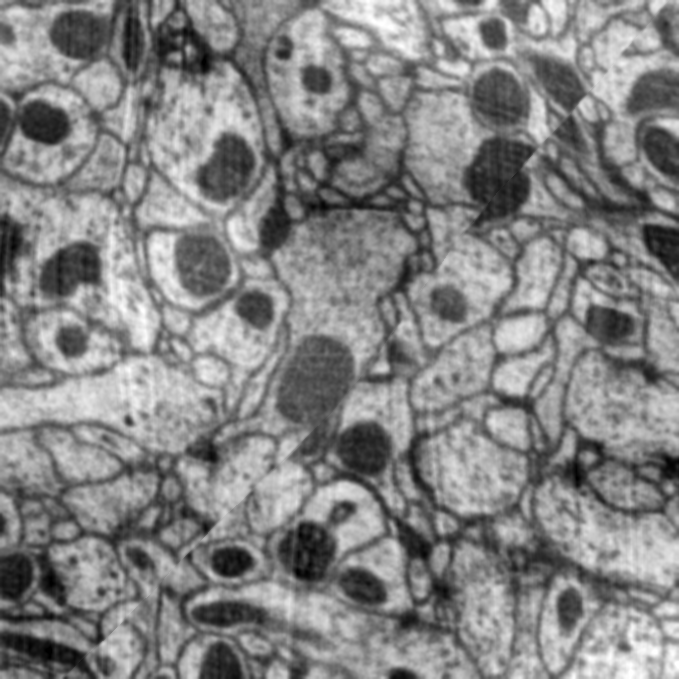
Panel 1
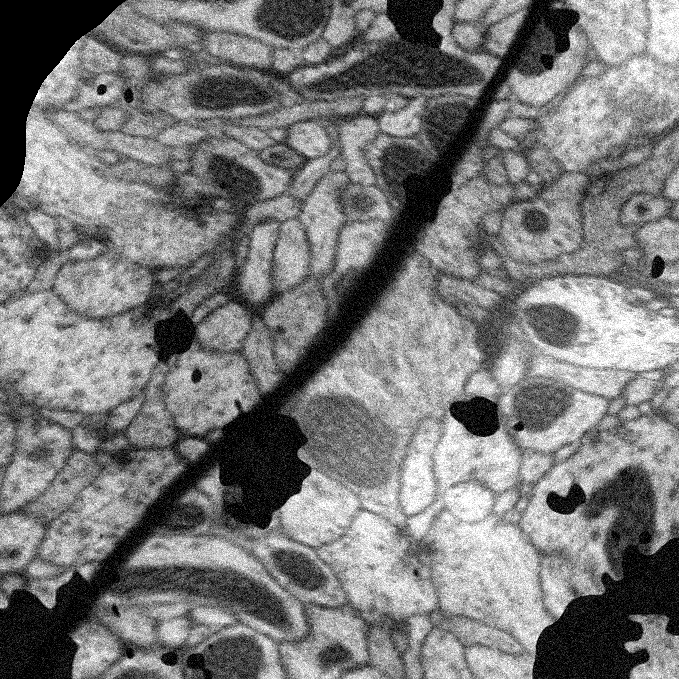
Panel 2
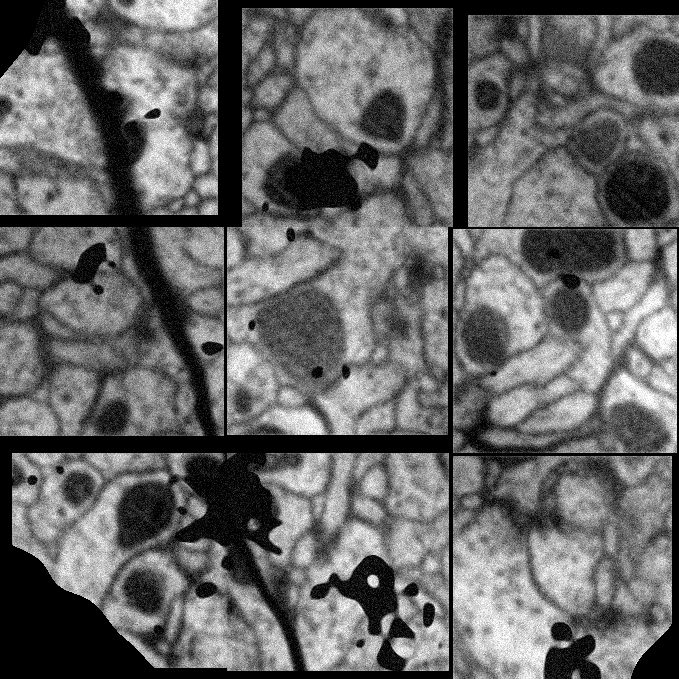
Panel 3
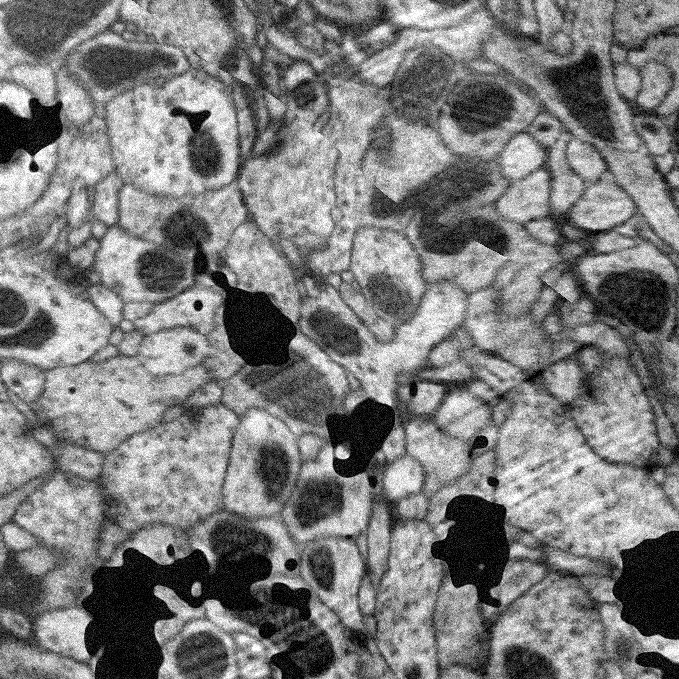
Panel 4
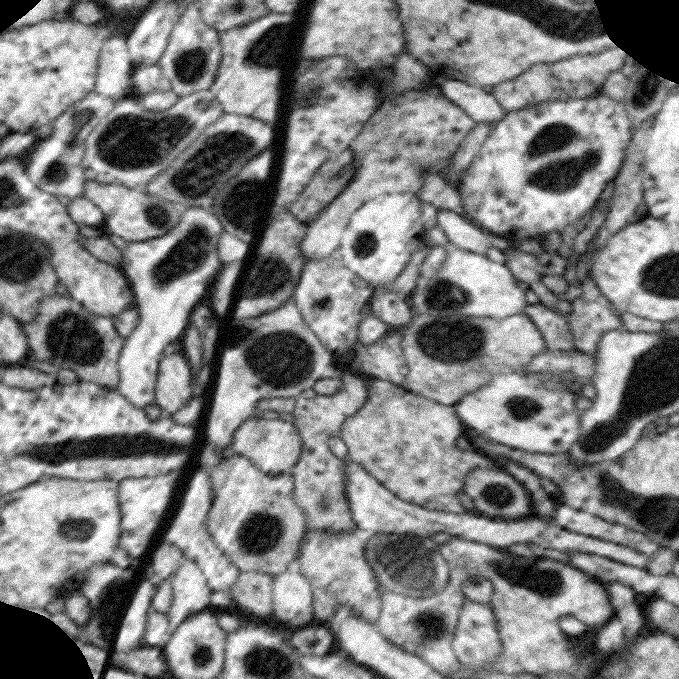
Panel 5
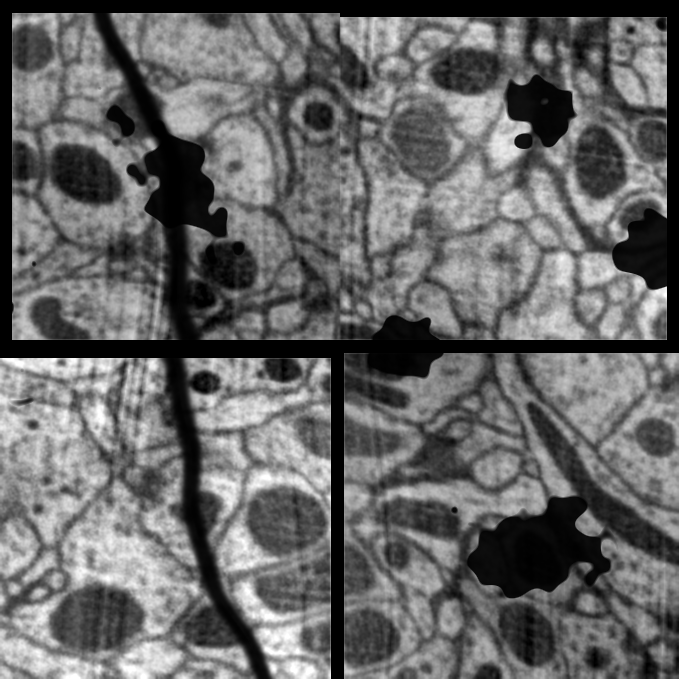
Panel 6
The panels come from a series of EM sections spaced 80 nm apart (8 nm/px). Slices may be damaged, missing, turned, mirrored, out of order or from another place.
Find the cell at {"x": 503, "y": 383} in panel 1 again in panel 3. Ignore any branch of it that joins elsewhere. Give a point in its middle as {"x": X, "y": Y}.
{"x": 569, "y": 412}

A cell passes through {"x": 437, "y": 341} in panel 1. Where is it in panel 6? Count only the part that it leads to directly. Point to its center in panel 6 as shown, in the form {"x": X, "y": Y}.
{"x": 430, "y": 302}

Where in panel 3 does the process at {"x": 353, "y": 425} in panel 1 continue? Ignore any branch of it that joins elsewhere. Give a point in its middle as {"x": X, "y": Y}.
{"x": 356, "y": 388}

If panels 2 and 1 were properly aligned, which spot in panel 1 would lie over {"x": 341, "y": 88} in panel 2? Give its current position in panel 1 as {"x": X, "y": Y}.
{"x": 595, "y": 179}

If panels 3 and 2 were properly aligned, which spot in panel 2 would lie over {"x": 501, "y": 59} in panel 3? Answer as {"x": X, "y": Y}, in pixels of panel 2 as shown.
{"x": 566, "y": 205}

